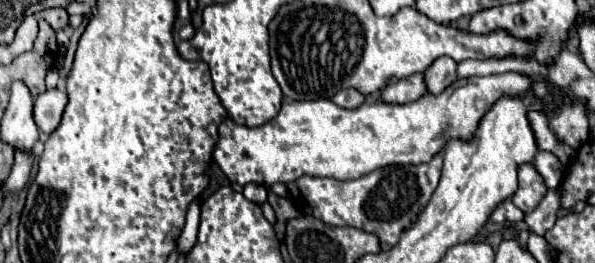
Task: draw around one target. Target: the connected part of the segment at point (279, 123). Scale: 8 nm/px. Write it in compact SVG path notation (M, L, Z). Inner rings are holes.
M506 72L496 76L472 76L456 80L440 96L426 94L412 104L384 104L364 102L354 110L336 106L332 100L312 102L284 102L278 116L260 128L238 126L226 118L218 126L218 144L214 148L214 162L222 168L230 182L272 186L276 182L292 182L304 174L328 176L336 180L354 180L378 168L392 164L424 164L430 162L450 140L470 142L482 116L502 96L524 96L534 92L542 102L542 110L530 110L528 120L536 138L538 150L556 154L562 166L570 166L574 150L560 142L550 130L548 104L562 106L566 92L556 88L546 78L532 78L520 72Z

